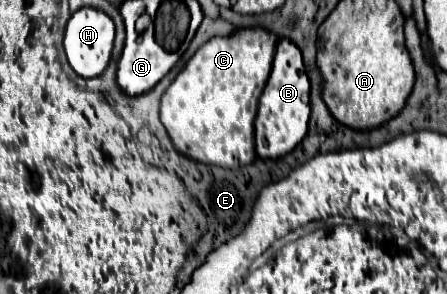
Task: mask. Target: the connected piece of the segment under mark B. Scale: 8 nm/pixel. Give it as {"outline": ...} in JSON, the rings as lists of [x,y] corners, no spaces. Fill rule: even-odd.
{"outline":[[[281,39],[277,45],[269,81],[259,99],[259,111],[255,119],[255,145],[257,145],[257,155],[261,159],[283,157],[301,143],[301,139],[307,133],[307,123],[311,113],[309,89],[311,83],[303,67],[303,55],[299,53],[299,47],[293,41]]]}

